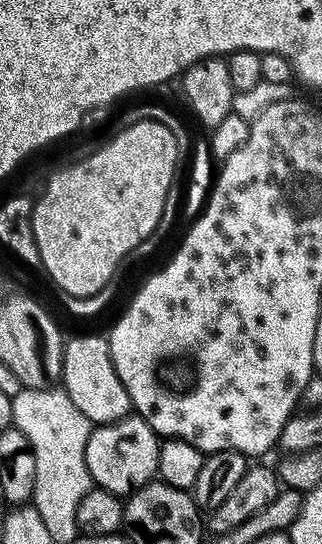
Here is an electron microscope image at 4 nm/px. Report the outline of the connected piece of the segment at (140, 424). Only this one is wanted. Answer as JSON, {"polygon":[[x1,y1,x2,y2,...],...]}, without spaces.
{"polygon":[[138,415,123,417,121,421,115,421,109,425,97,425,92,430,90,439,86,443,86,467,92,476,93,486,116,493,121,499,141,489,149,481,157,476,158,451,160,450,161,438]]}

